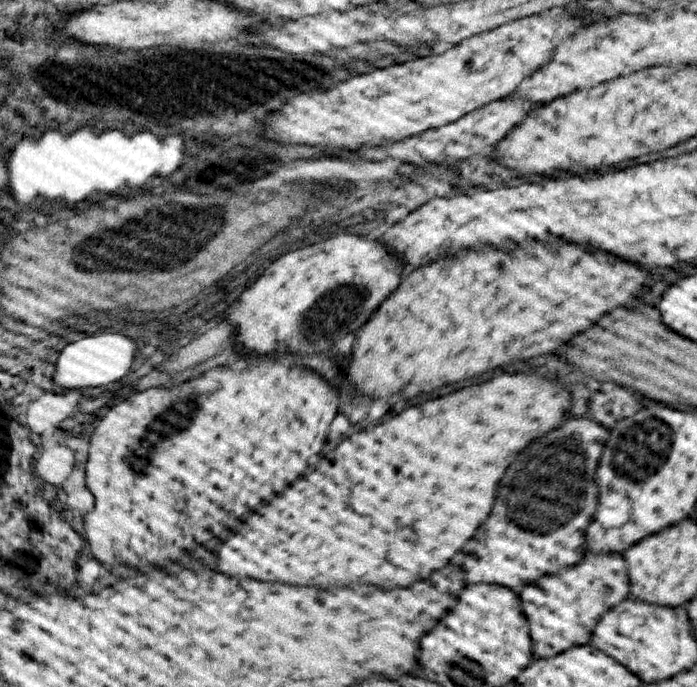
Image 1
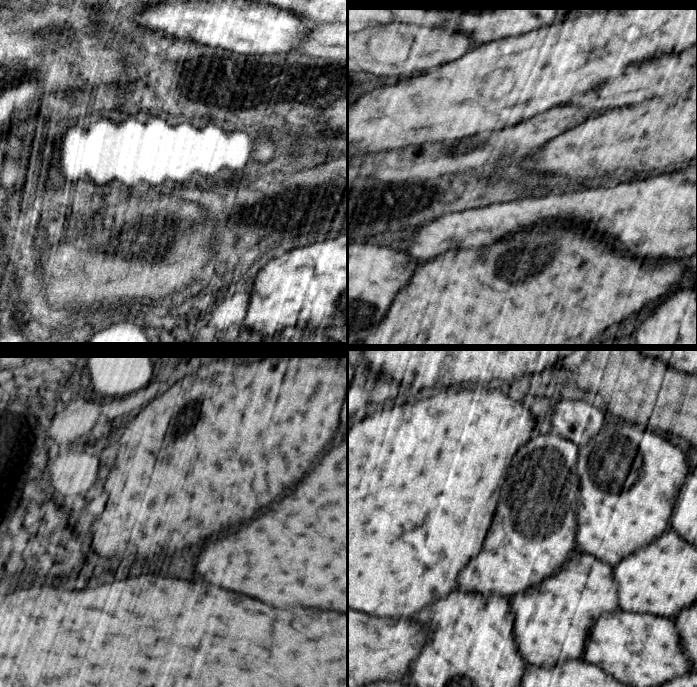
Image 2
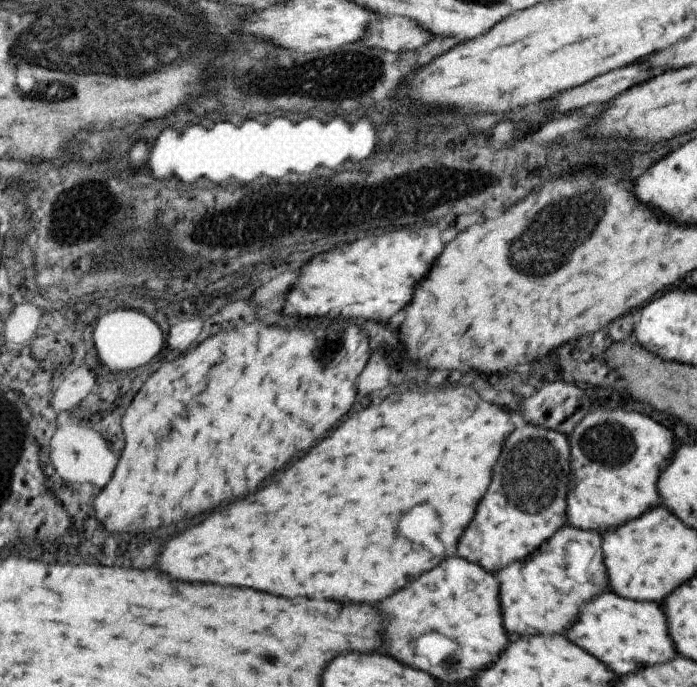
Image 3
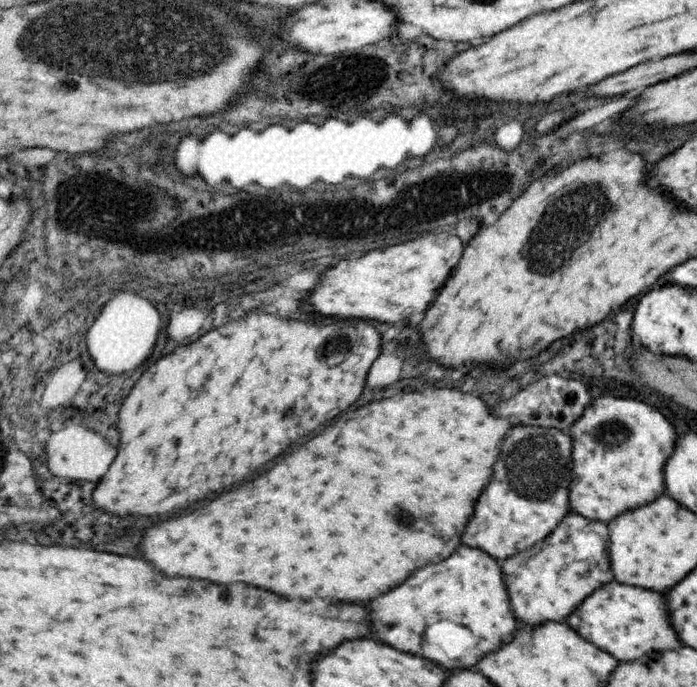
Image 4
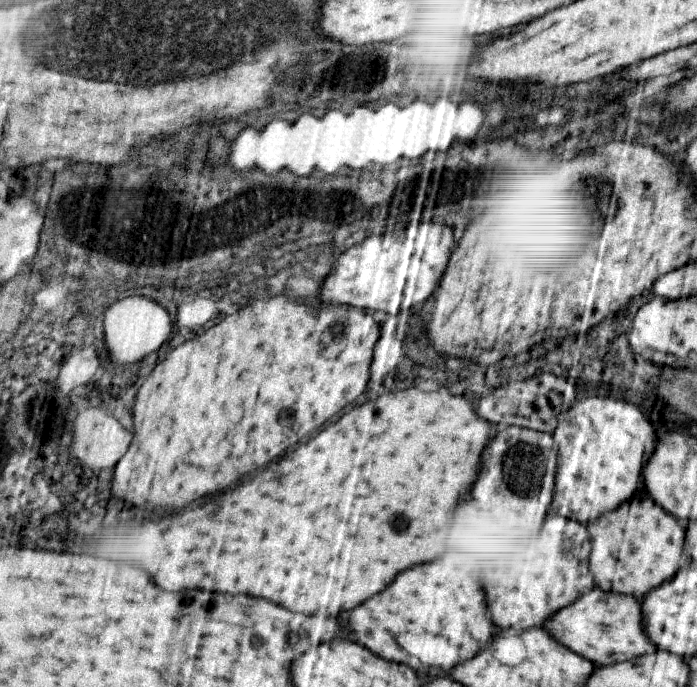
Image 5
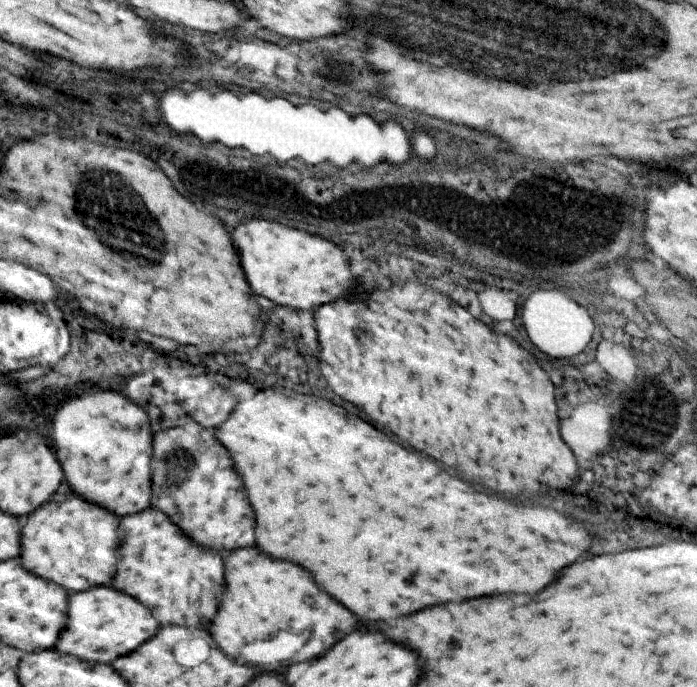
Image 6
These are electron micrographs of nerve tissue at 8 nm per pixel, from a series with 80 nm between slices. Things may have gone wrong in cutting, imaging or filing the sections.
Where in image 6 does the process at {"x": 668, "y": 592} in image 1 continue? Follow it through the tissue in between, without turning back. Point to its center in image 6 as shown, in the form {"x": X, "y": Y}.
{"x": 53, "y": 541}

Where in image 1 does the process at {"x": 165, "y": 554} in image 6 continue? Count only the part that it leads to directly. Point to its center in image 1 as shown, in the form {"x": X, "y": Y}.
{"x": 564, "y": 610}

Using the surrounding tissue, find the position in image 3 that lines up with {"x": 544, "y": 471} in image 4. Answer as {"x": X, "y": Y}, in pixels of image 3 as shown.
{"x": 537, "y": 475}

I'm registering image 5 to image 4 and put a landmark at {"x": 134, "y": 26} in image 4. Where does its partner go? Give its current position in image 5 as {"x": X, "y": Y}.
{"x": 131, "y": 25}

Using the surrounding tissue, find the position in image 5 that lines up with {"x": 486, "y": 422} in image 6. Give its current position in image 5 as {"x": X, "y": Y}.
{"x": 210, "y": 422}

